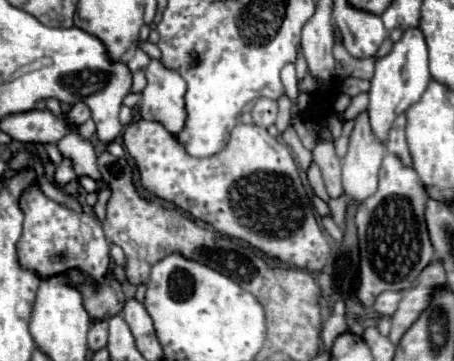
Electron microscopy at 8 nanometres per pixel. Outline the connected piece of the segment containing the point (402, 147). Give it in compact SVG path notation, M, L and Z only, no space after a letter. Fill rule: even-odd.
M401 114L393 122L393 128L389 132L389 140L385 144L385 150L401 156L405 164L411 164L411 156L409 156L409 148L407 148L407 138L405 138L405 114Z

